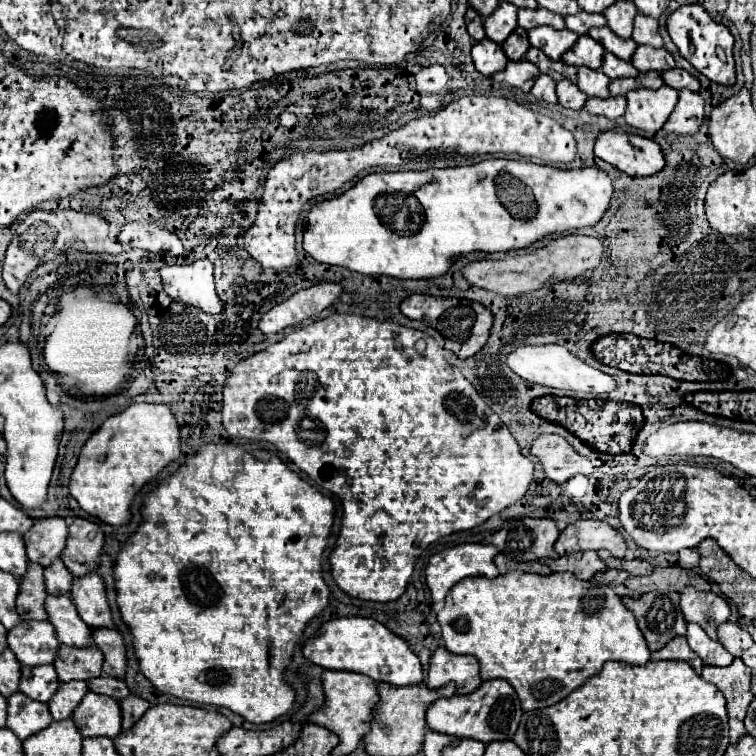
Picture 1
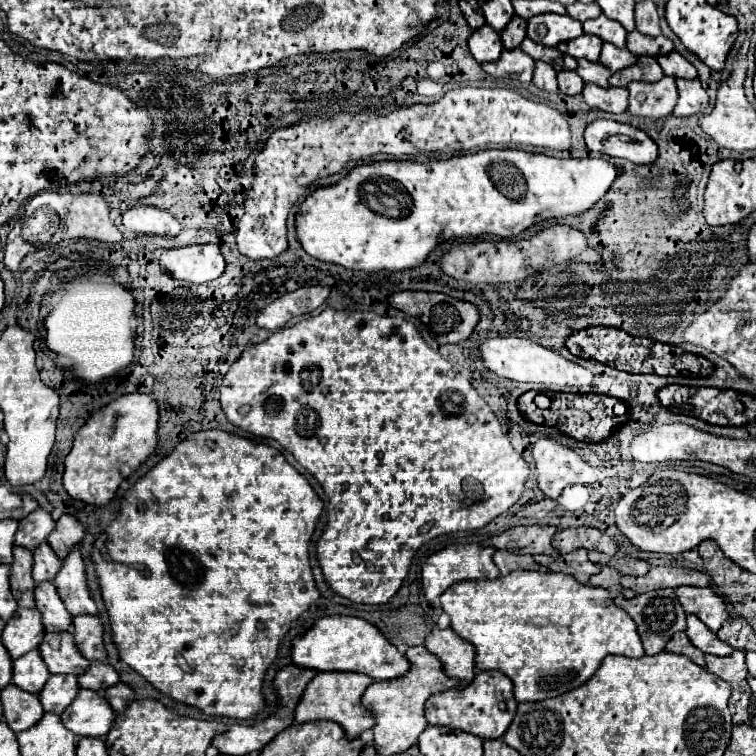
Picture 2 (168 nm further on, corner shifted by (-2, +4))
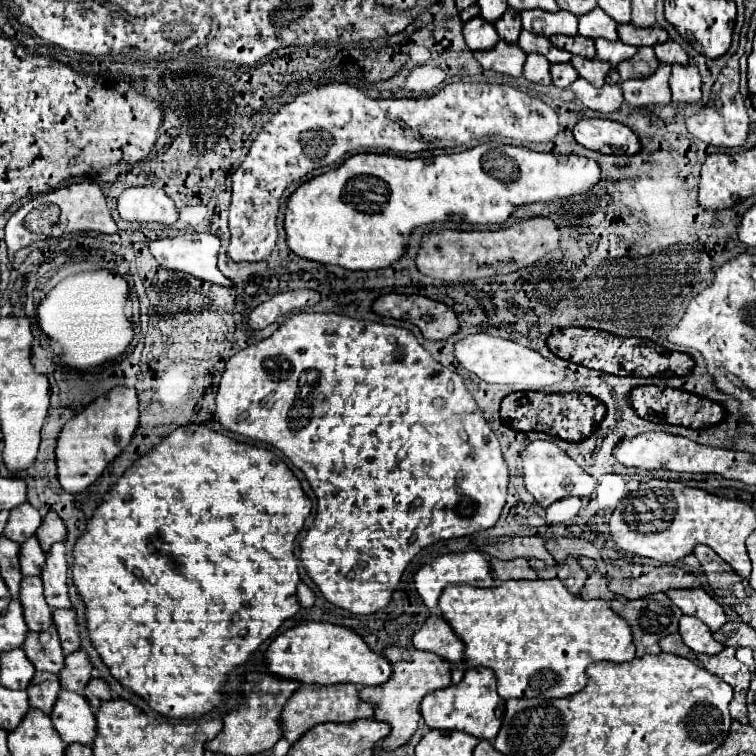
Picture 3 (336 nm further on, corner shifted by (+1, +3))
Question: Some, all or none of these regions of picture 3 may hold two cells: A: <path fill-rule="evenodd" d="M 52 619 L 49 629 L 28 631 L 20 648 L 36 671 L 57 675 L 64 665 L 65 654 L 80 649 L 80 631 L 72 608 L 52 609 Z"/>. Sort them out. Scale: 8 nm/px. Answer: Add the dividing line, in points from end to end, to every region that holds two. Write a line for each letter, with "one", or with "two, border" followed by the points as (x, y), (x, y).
A: two, border (53, 624), (58, 635), (60, 648), (64, 654)

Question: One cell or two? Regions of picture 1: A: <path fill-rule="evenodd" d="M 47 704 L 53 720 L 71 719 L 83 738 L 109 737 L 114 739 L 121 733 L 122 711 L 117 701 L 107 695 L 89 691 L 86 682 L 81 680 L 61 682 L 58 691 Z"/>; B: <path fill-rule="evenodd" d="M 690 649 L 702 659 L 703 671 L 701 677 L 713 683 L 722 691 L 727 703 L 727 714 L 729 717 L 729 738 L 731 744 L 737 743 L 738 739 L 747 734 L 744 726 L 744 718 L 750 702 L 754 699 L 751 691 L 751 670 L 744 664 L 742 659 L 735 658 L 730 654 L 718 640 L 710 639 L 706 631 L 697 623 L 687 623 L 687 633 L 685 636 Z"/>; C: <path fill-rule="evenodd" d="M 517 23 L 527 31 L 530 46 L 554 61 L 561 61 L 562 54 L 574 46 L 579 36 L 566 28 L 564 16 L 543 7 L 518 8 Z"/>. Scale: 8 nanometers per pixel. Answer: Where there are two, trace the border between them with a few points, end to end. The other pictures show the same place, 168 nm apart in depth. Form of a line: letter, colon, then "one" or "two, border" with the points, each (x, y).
A: two, border (89, 691), (73, 709), (71, 718)
B: two, border (735, 658), (725, 666), (703, 665)
C: two, border (565, 28), (558, 29), (547, 24), (541, 24), (527, 31)

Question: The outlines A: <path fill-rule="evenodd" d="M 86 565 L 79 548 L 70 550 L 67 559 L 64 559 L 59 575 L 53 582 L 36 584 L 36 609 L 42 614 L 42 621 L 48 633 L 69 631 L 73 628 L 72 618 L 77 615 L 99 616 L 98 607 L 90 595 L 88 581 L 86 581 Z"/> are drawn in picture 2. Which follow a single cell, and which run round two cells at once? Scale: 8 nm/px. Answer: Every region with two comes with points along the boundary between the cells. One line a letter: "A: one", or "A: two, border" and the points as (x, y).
A: two, border (53, 582), (63, 605), (73, 616)

